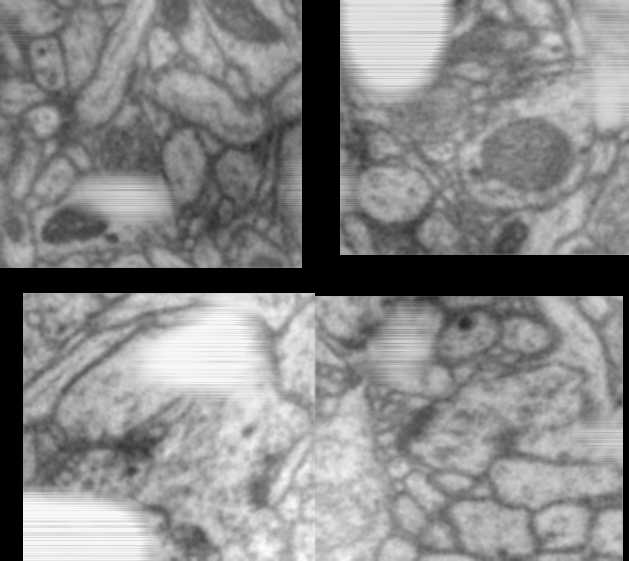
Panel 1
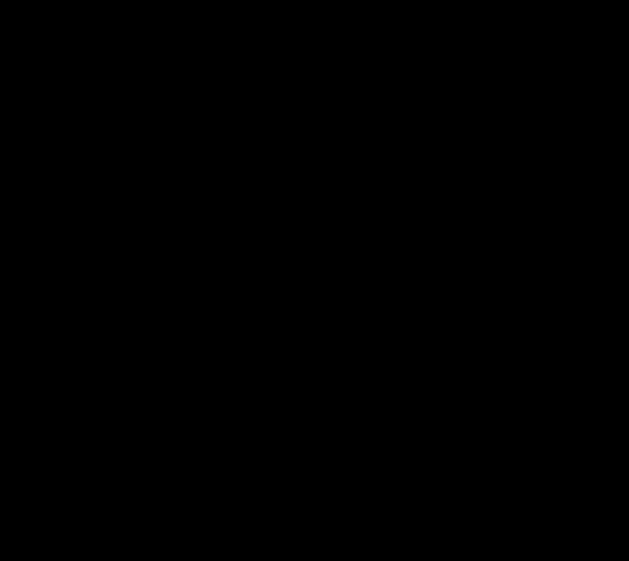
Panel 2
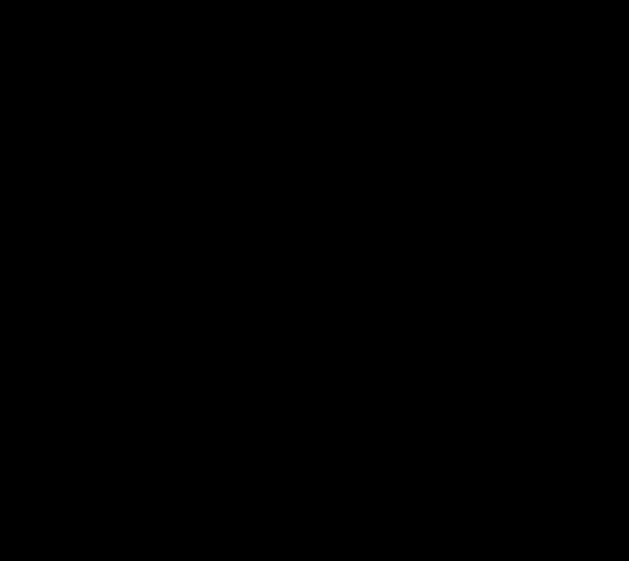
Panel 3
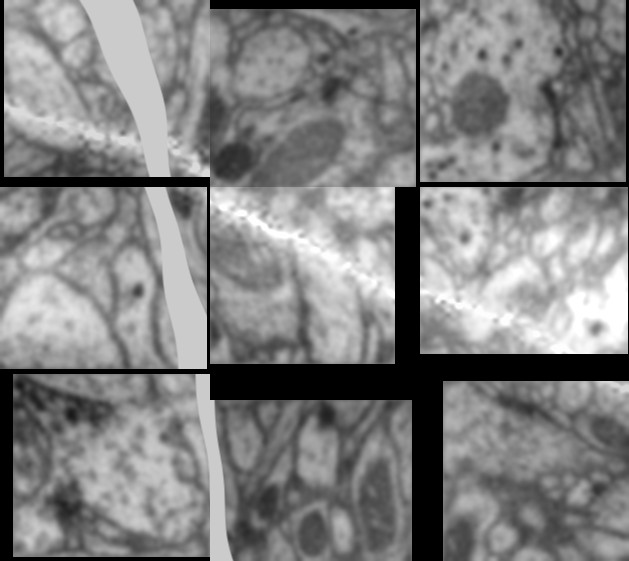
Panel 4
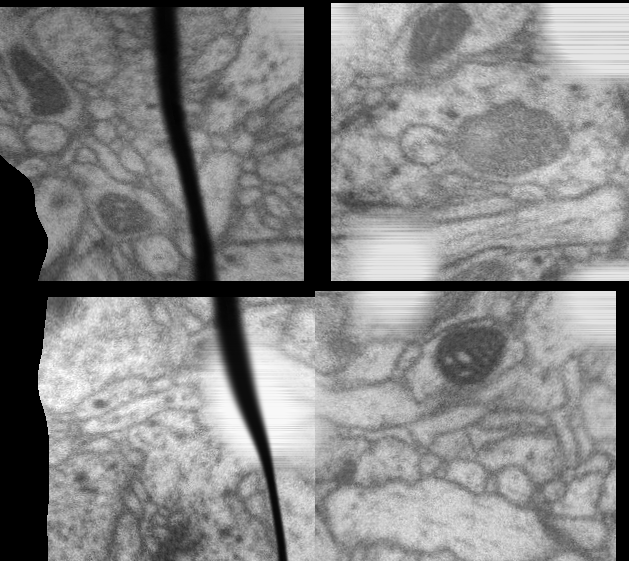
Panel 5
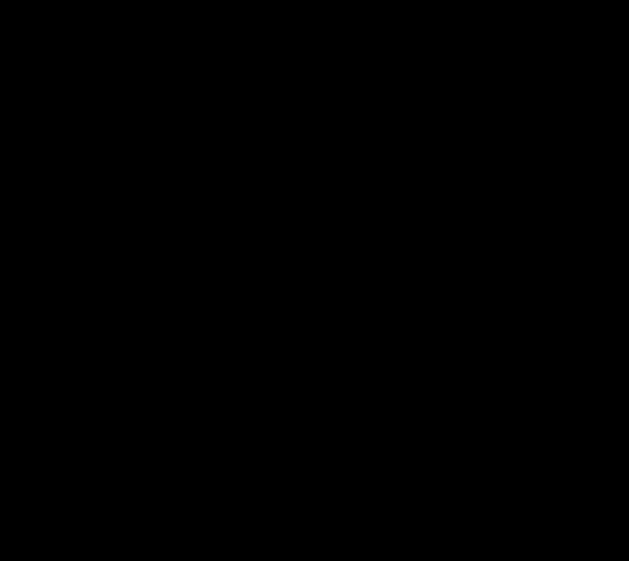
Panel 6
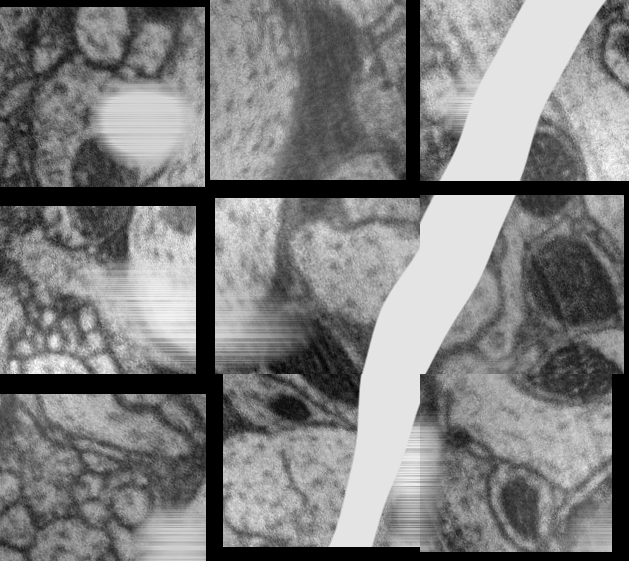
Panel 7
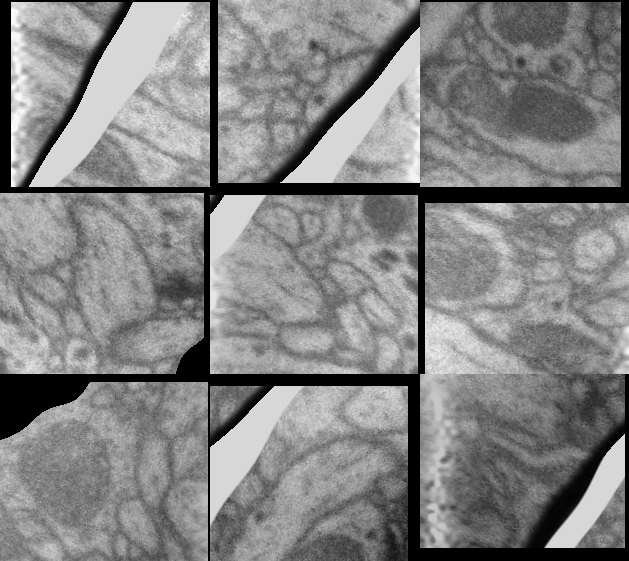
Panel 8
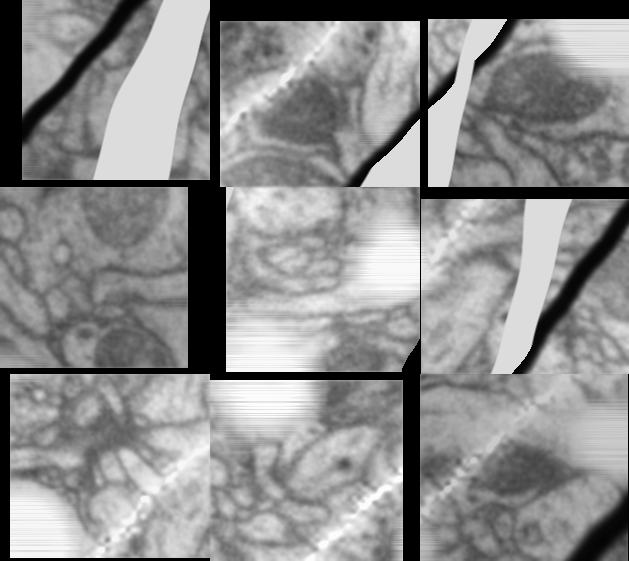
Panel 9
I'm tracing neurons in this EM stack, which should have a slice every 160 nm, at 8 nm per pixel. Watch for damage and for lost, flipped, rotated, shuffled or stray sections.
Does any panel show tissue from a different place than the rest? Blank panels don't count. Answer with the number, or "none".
7

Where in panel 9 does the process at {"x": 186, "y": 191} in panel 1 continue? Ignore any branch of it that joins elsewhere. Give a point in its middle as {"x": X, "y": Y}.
{"x": 70, "y": 27}

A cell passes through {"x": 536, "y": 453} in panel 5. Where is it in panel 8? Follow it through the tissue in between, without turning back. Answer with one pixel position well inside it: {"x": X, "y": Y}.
{"x": 349, "y": 279}

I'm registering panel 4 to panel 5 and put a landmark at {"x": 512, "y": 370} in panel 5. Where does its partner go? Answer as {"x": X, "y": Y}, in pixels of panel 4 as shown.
{"x": 216, "y": 119}

